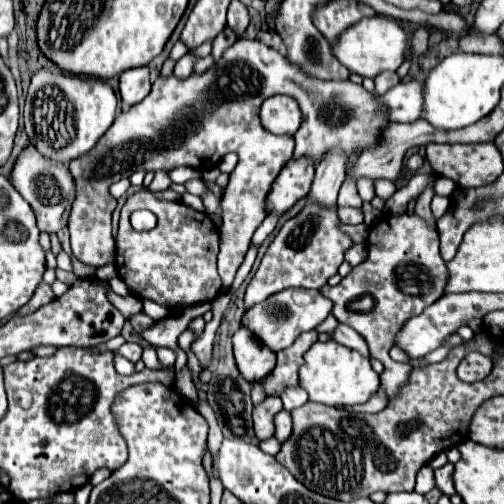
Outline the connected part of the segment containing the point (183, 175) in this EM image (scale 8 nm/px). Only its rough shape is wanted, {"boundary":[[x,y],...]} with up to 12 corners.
{"boundary":[[179,167],[169,173],[173,183],[202,178],[202,170]]}

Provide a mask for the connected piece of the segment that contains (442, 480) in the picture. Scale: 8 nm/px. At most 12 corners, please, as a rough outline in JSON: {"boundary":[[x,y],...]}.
{"boundary":[[447,466],[435,470],[435,486],[443,494],[455,494]]}

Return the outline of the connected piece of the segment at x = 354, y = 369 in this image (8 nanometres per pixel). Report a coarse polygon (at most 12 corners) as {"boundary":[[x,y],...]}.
{"boundary":[[315,342],[299,372],[311,402],[353,406],[379,390],[357,350]]}

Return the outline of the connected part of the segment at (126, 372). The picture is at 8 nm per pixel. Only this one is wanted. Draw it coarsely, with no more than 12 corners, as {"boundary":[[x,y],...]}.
{"boundary":[[115,354],[117,372],[123,376],[135,374],[135,364]]}

